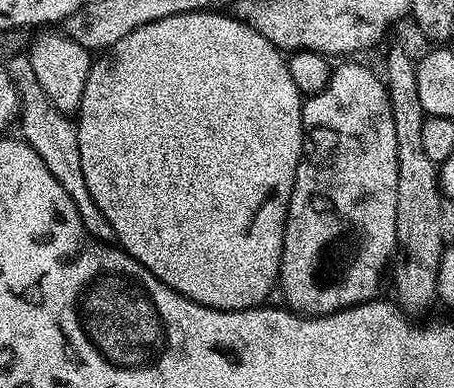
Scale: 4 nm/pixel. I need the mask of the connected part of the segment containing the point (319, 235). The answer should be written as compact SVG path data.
M351 59L348 65L334 66L331 78L328 79L327 85L319 93L312 93L304 100L303 103L303 157L299 160L299 166L297 167L297 175L295 176L295 186L293 187L293 195L289 199L289 207L287 208L287 221L283 224L283 254L281 255L281 263L279 264L279 280L277 282L278 288L283 288L283 297L288 306L294 312L300 315L310 315L313 317L321 317L325 313L336 313L339 309L348 309L350 305L360 305L366 301L376 300L380 296L379 293L383 289L383 284L388 284L389 270L393 265L393 258L395 256L395 244L397 243L397 135L393 128L393 111L391 110L391 104L389 103L389 95L387 94L387 87L382 76L379 77L371 69L366 69L363 65L358 65L358 60Z

